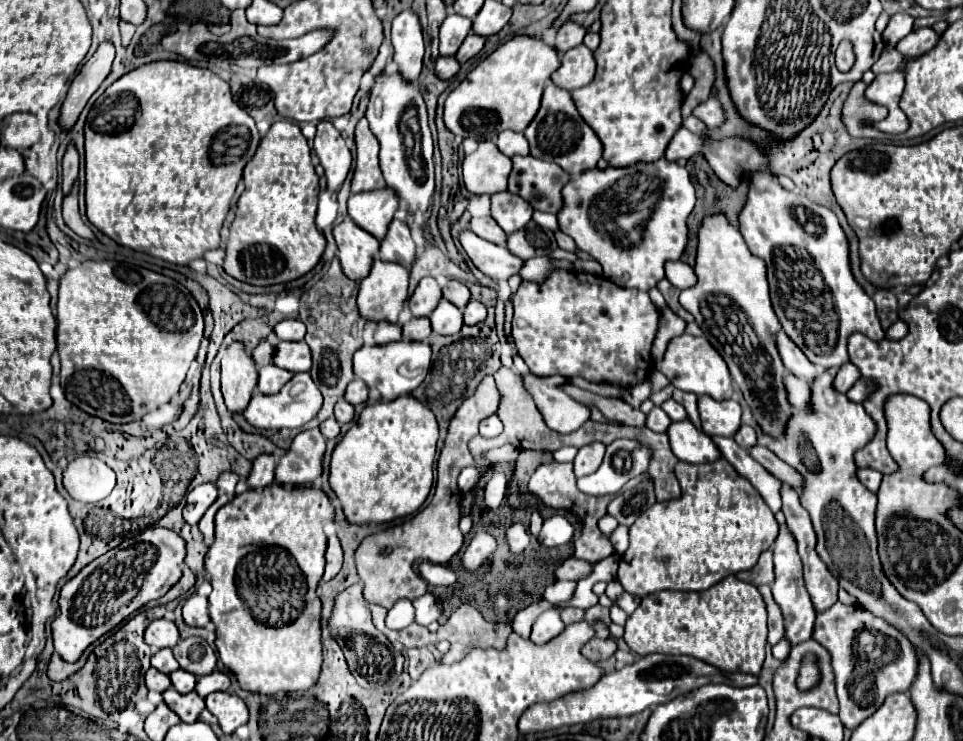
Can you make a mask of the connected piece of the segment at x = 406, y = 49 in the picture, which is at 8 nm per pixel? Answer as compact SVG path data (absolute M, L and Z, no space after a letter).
M411 8L403 10L393 20L391 40L393 40L393 48L395 48L393 60L397 62L401 74L405 74L405 78L417 80L421 66L423 66L425 40L423 40L419 16L415 14L415 10L411 10Z

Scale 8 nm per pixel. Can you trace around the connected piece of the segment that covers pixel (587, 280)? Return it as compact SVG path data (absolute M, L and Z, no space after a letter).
M553 268L547 278L543 282L529 282L529 280L523 280L519 290L515 292L515 298L513 298L513 338L515 338L515 346L519 348L519 354L521 358L525 360L525 364L529 366L529 370L533 374L539 374L539 376L555 376L555 374L561 374L561 376L567 376L567 378L573 378L573 376L581 376L585 380L591 380L591 382L609 382L609 384L617 384L621 388L631 388L639 382L645 380L645 376L651 372L653 368L653 362L651 362L651 344L653 344L653 338L655 338L655 332L657 332L657 322L659 322L659 310L653 306L649 294L641 292L641 290L625 290L613 282L609 282L607 278L603 276L593 276L593 274L585 274L585 272L577 272L577 270L561 270L561 268Z

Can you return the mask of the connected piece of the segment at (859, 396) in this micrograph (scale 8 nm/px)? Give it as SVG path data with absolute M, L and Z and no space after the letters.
M859 378L859 382L847 392L847 398L853 402L863 402L867 396L871 396L877 390L877 384L869 378Z

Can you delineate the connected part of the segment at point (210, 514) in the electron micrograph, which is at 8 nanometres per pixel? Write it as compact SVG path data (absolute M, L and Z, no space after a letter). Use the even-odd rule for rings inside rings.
M221 496L221 498L219 498L219 500L217 500L217 502L215 502L207 512L205 512L205 516L203 516L203 518L201 518L201 522L199 522L199 530L205 534L205 542L207 542L209 546L211 546L215 540L215 514L217 513L217 510L225 504L225 500L227 500L227 498L223 498L223 496ZM209 534L213 534L213 536L211 536L211 540L209 540Z

